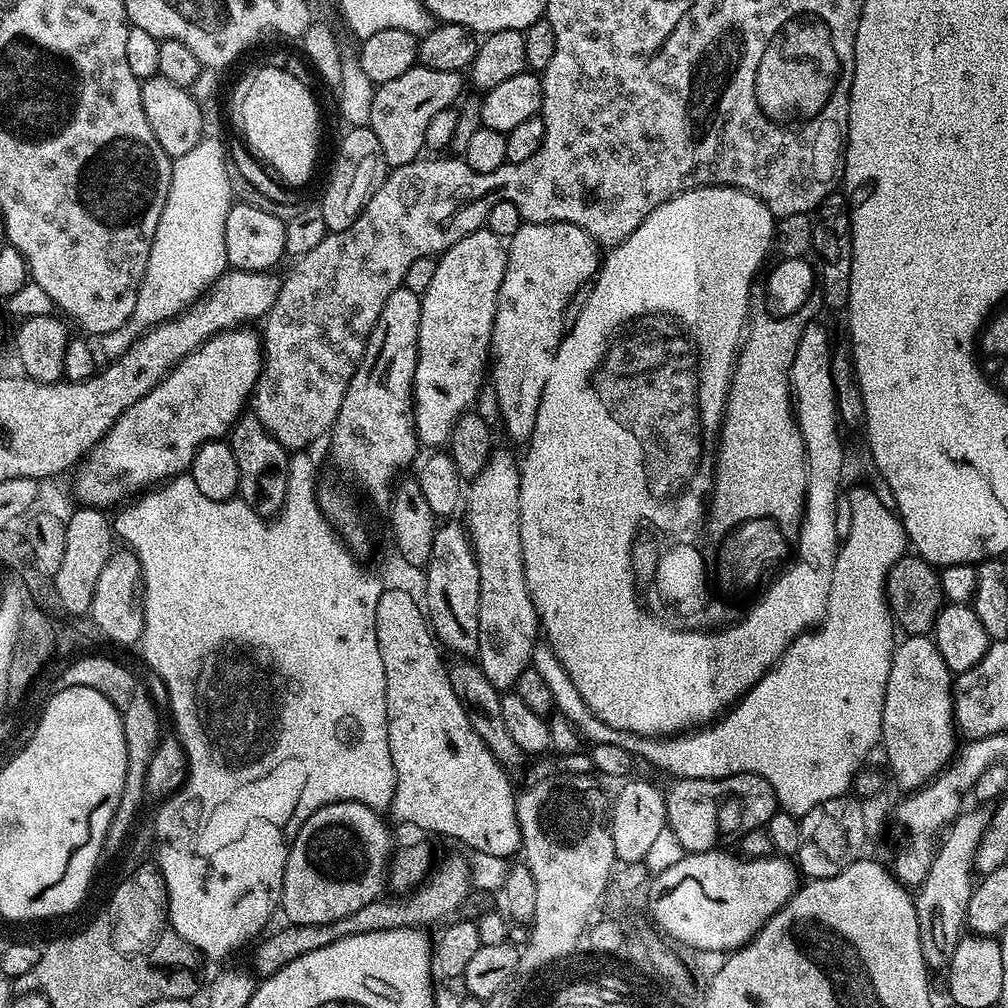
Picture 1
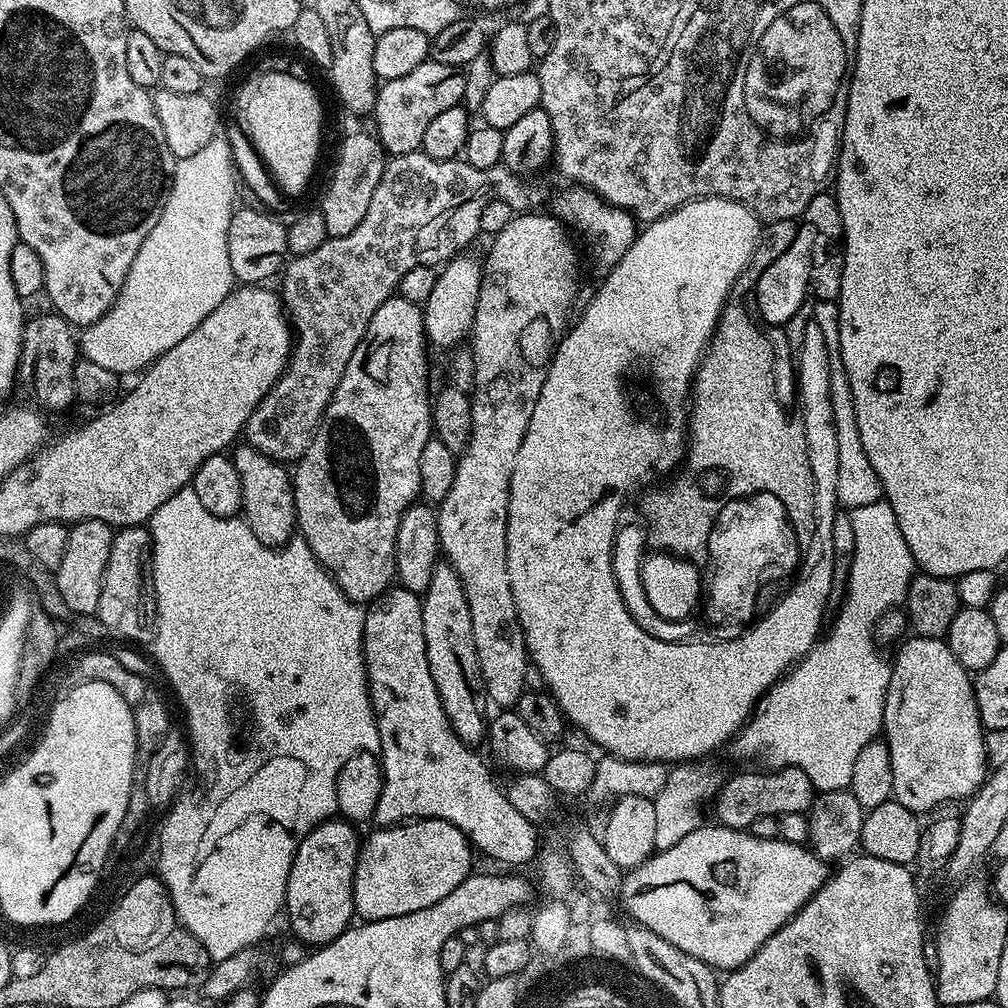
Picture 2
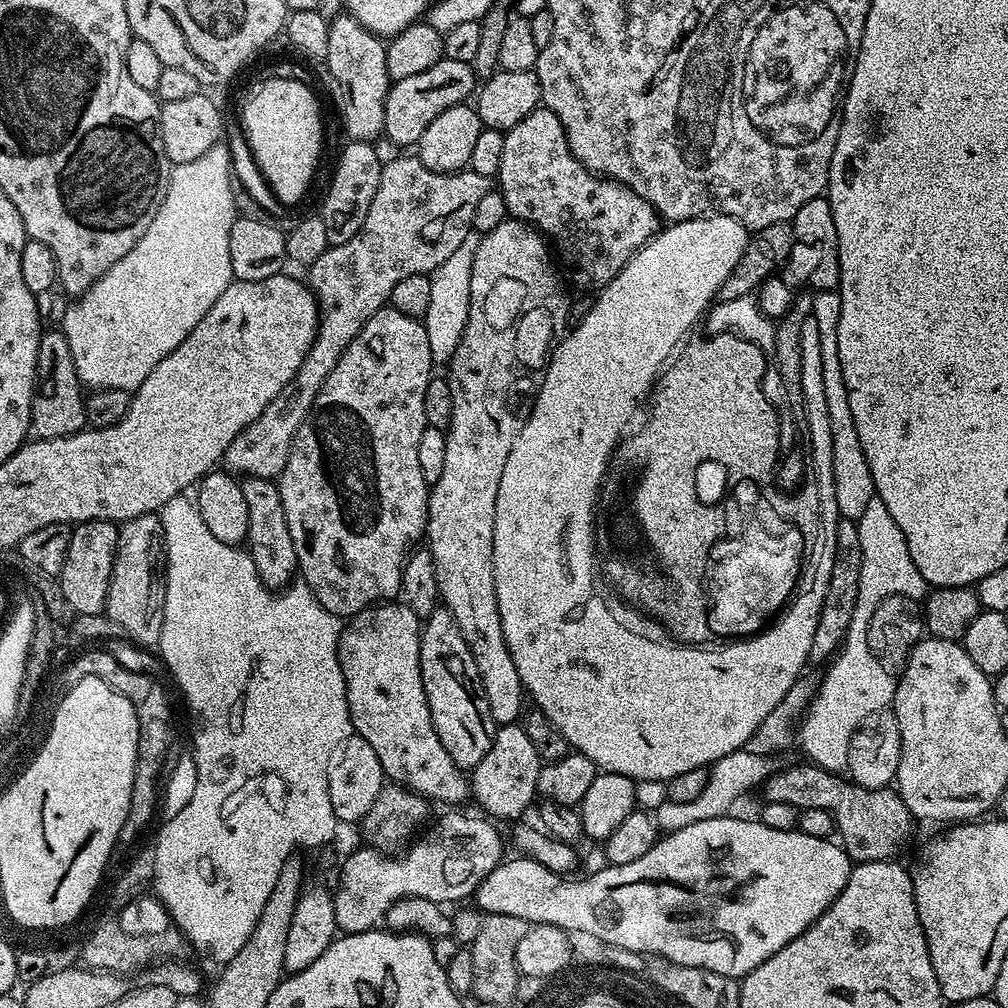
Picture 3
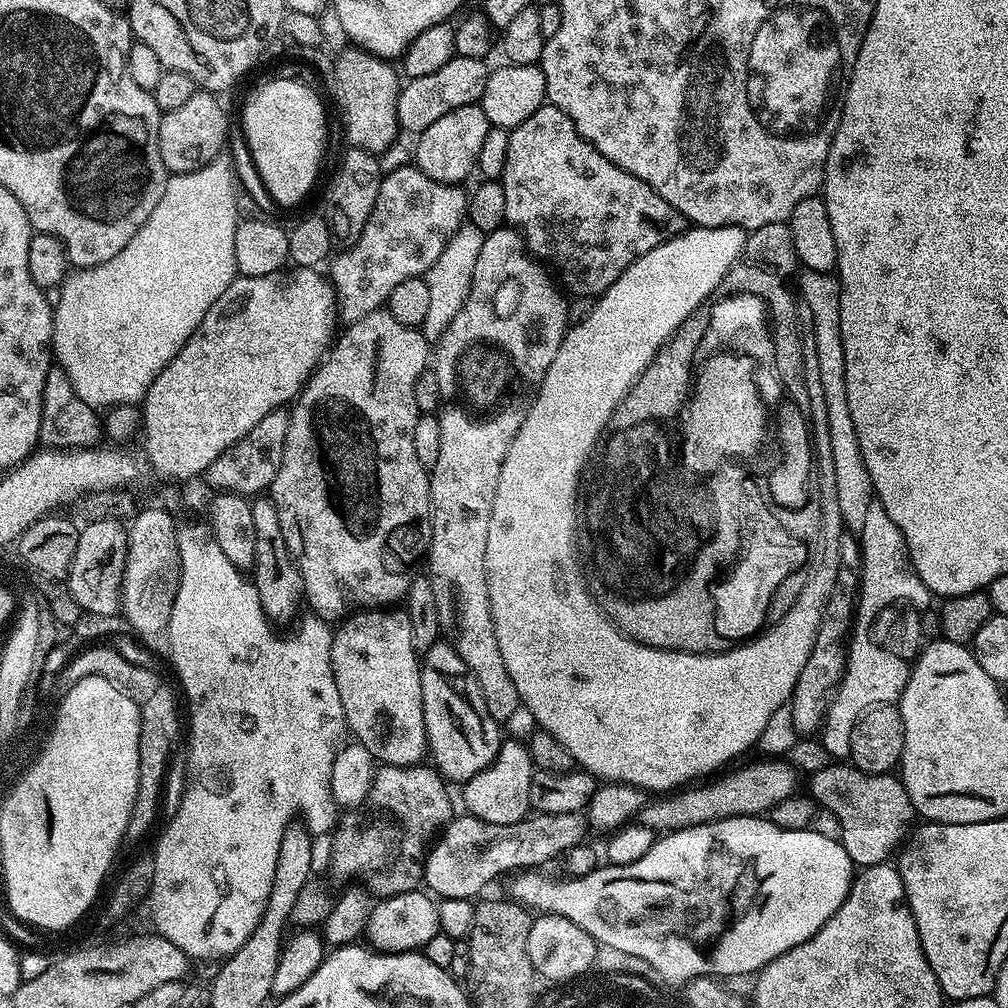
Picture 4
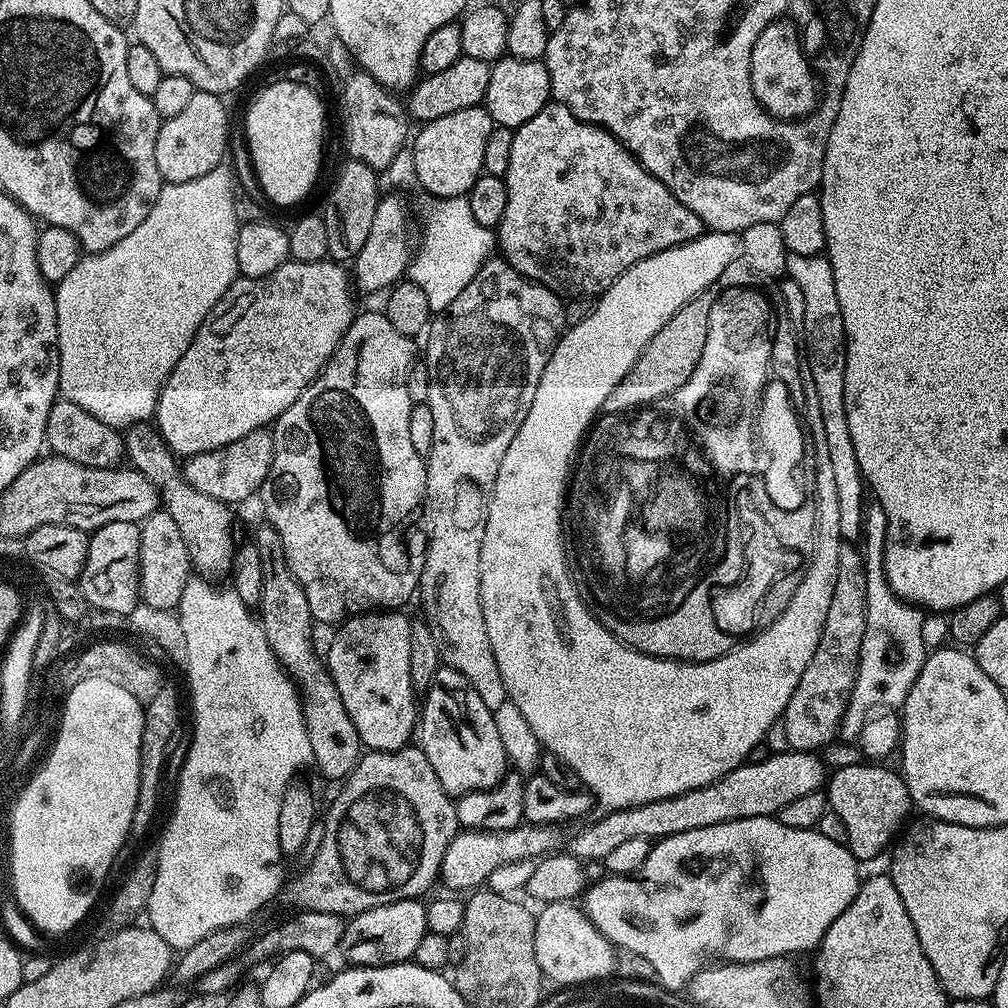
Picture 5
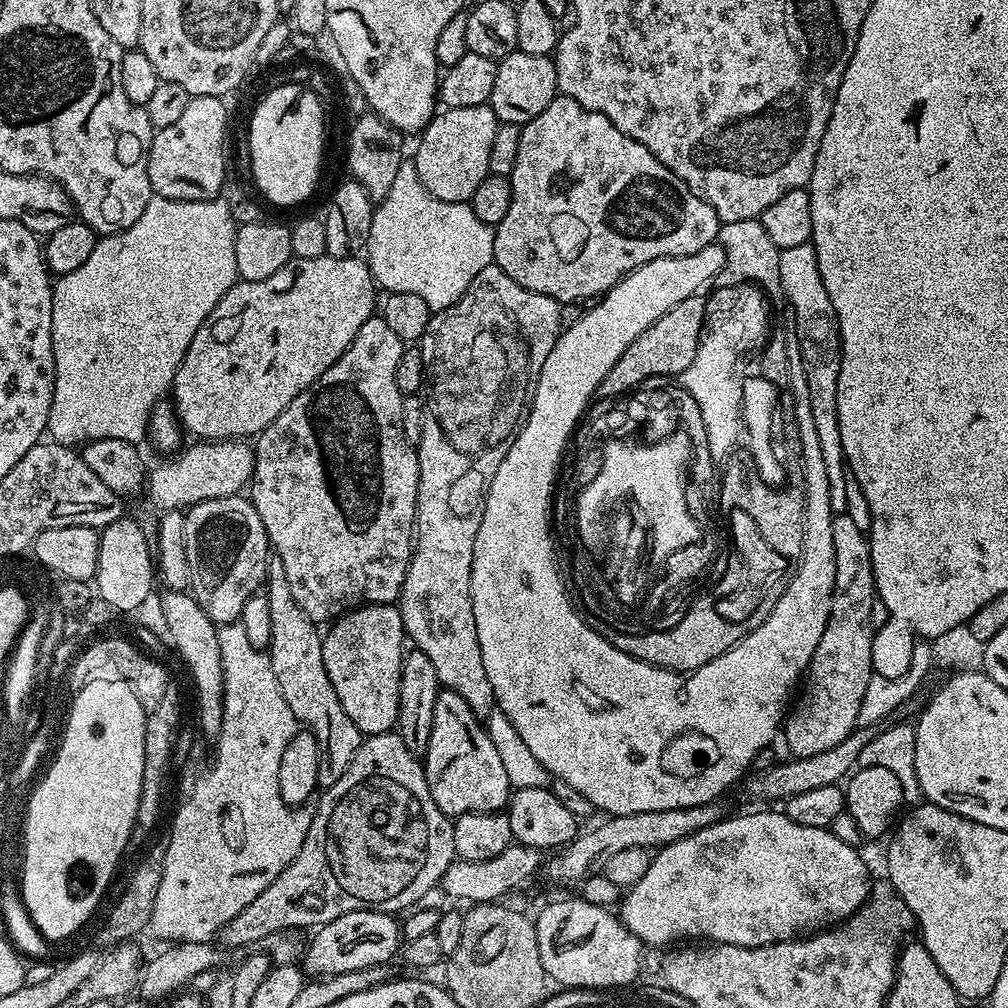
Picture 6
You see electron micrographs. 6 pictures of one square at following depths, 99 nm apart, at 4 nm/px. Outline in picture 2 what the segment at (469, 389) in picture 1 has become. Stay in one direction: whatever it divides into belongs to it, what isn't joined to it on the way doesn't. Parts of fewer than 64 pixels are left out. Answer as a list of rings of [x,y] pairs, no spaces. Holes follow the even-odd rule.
[[[457,254],[439,269],[434,282],[434,291],[422,305],[426,340],[433,349],[452,347],[455,349],[460,346],[455,344],[460,344],[463,340],[465,343],[472,331],[472,323],[476,321],[476,303],[484,274],[481,261],[468,255]]]

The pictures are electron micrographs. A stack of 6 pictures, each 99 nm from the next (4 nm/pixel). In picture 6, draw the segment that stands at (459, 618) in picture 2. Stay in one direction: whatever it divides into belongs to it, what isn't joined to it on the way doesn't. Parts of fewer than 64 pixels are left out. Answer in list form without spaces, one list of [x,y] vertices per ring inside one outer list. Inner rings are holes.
[[[449,688],[438,694],[434,702],[434,726],[430,726],[430,742],[428,749],[422,754],[422,763],[426,782],[430,786],[430,798],[434,798],[434,806],[438,806],[442,814],[455,818],[471,812],[499,812],[507,809],[510,787],[501,756],[495,750],[481,717],[474,715],[470,706],[466,706],[466,698],[462,698],[462,694]]]

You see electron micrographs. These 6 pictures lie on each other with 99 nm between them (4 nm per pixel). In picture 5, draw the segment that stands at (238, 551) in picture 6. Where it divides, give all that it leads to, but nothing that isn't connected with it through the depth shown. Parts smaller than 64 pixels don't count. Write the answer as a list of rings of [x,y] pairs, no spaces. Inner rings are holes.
[[[155,423],[134,424],[123,433],[123,438],[127,463],[162,490],[166,510],[170,518],[178,522],[178,530],[182,530],[182,542],[186,542],[193,569],[212,582],[216,582],[219,576],[227,577],[232,571],[238,549],[238,541],[236,542],[236,536],[232,533],[233,509],[221,500],[198,494],[198,490],[186,483],[178,467],[177,457],[169,452],[168,445],[161,440],[160,429]]]

